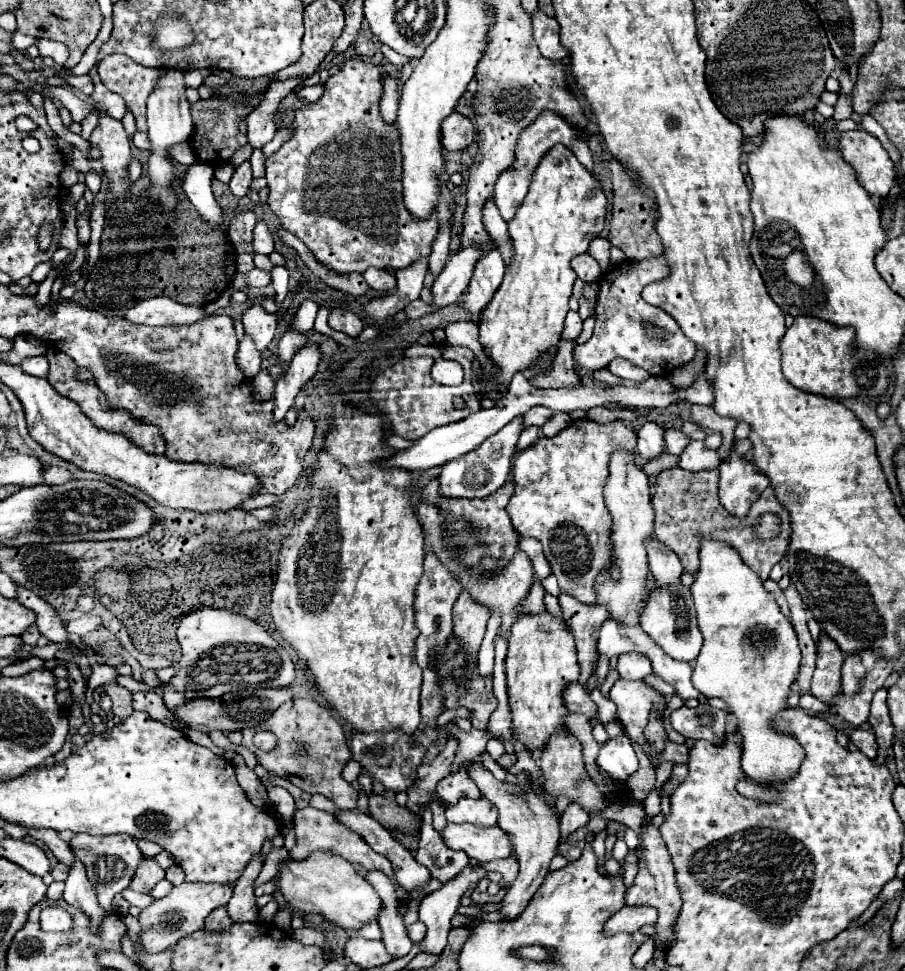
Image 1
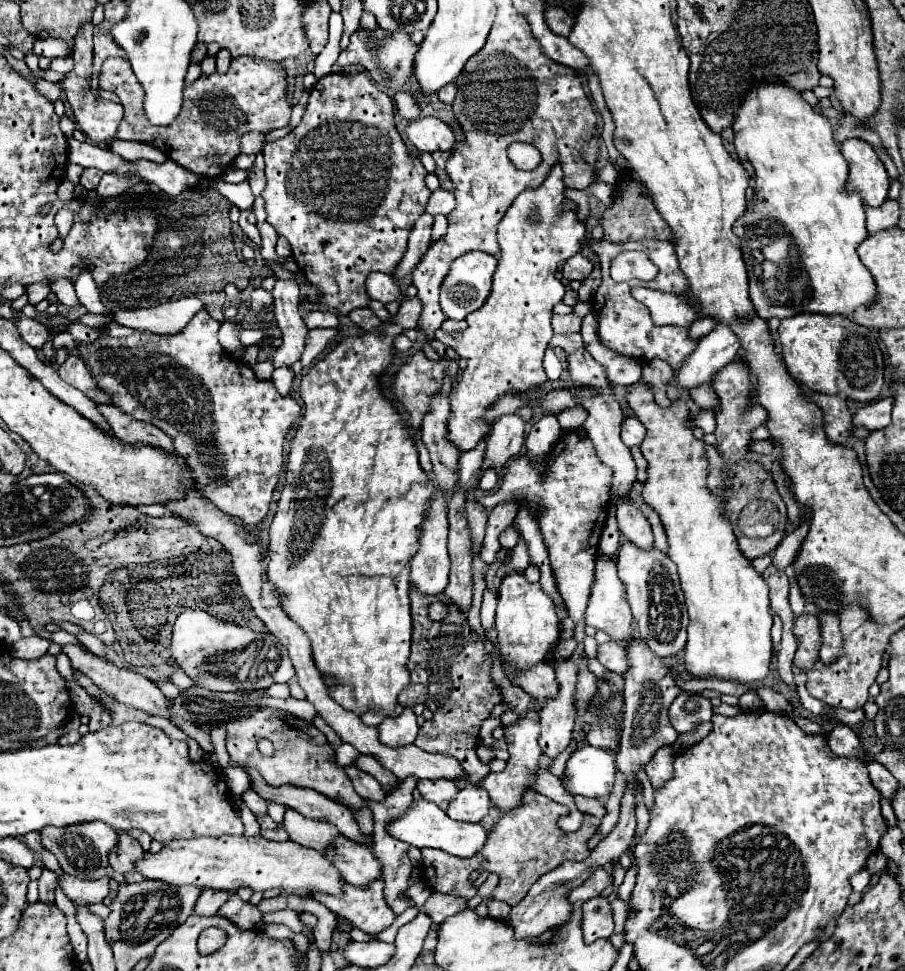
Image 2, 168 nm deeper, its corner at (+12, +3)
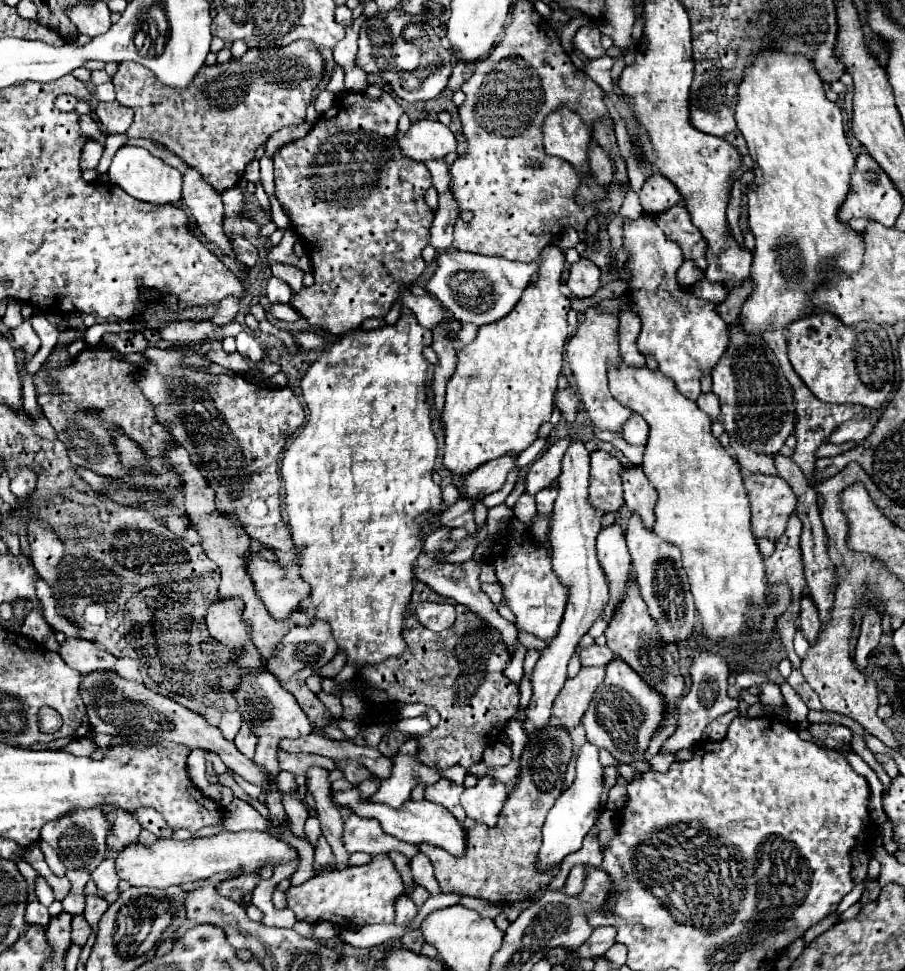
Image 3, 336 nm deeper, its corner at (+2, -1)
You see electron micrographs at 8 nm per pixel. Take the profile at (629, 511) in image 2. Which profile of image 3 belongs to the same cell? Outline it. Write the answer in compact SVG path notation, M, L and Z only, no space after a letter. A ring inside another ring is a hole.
M640 465L622 467L622 487L624 487L624 501L632 513L642 513L646 527L652 529L654 525L654 503L656 503L656 489L646 479Z

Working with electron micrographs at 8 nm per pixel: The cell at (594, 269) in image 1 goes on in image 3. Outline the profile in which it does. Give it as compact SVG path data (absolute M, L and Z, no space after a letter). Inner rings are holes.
M580 259L578 263L574 263L574 265L570 267L566 285L568 285L568 289L572 291L572 295L574 295L576 299L592 297L592 295L598 291L598 285L600 285L598 267L596 267L592 261Z

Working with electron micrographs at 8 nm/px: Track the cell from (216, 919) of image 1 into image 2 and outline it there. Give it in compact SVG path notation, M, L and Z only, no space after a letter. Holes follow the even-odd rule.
M202 889L202 895L200 895L200 901L196 903L196 915L202 915L202 917L212 917L218 913L218 909L226 903L228 899L228 893L224 891L216 891L216 889Z

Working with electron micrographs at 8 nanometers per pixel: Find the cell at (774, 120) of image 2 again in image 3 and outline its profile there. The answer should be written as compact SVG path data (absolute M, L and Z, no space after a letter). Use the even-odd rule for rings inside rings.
M762 51L752 61L738 87L738 103L734 109L738 129L742 131L748 153L754 161L754 181L748 183L748 215L750 229L756 239L756 253L752 263L754 295L742 307L742 323L748 333L764 333L772 327L788 327L792 321L814 313L810 295L820 281L818 263L828 261L838 271L854 273L862 263L862 237L846 223L838 221L838 207L846 199L850 171L854 169L854 155L844 135L842 111L832 103L822 87L812 61L804 55L788 55L782 51Z

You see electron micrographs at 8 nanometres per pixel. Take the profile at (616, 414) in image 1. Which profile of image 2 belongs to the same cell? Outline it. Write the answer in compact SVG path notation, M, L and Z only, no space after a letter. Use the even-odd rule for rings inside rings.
M576 405L572 409L566 409L558 415L558 423L562 429L566 431L574 431L574 429L580 429L582 421L586 419L586 409L582 405Z

